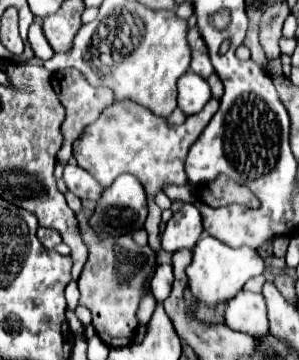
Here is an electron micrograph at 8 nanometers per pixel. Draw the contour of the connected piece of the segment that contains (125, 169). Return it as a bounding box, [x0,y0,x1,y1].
[73,99,219,251]

